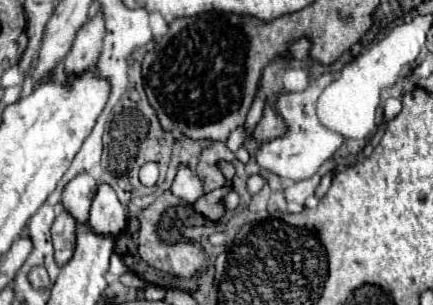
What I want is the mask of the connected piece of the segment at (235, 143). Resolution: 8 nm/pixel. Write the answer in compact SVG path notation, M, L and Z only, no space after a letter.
M241 125L230 134L227 140L227 146L232 152L236 152L243 145L246 138L247 134L245 127Z

